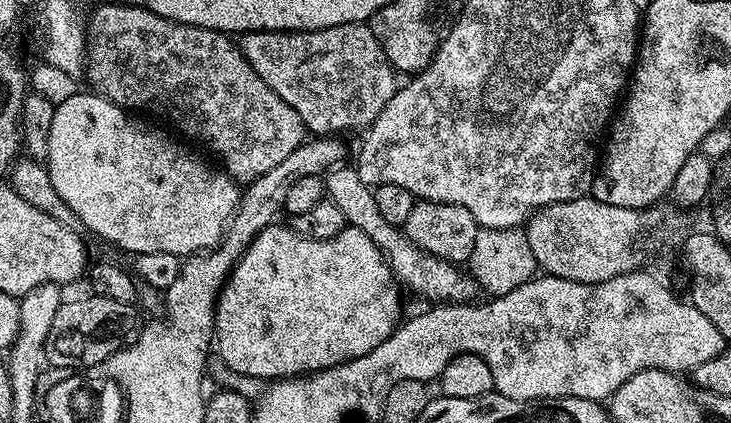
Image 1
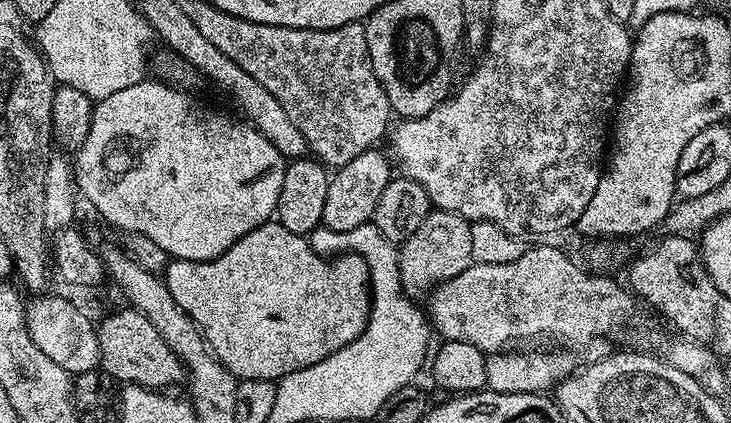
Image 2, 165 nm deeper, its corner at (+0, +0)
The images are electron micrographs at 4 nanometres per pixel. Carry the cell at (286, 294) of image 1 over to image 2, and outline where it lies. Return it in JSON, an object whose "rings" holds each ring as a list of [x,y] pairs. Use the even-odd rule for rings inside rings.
{"rings":[[[269,222],[258,226],[250,234],[234,242],[230,250],[226,250],[213,260],[169,259],[168,267],[162,273],[162,279],[170,290],[174,302],[178,302],[178,306],[182,306],[182,310],[186,310],[189,318],[200,327],[201,334],[208,339],[208,345],[211,346],[215,356],[226,366],[226,370],[230,370],[240,380],[279,381],[280,377],[286,374],[294,374],[294,370],[306,370],[306,366],[314,366],[314,362],[322,362],[322,358],[330,358],[330,354],[342,350],[342,346],[350,346],[350,342],[354,342],[354,338],[362,334],[368,321],[368,314],[372,311],[368,267],[361,256],[353,252],[345,252],[329,262],[312,249],[311,243],[305,237],[290,234],[290,230],[286,230],[286,226],[282,226],[279,222]]]}

